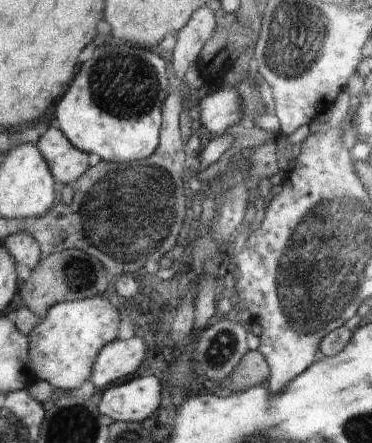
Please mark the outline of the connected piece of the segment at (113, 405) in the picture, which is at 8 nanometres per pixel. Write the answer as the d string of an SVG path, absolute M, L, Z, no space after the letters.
M134 377L100 393L99 410L116 422L139 423L160 405L160 383L156 377Z

